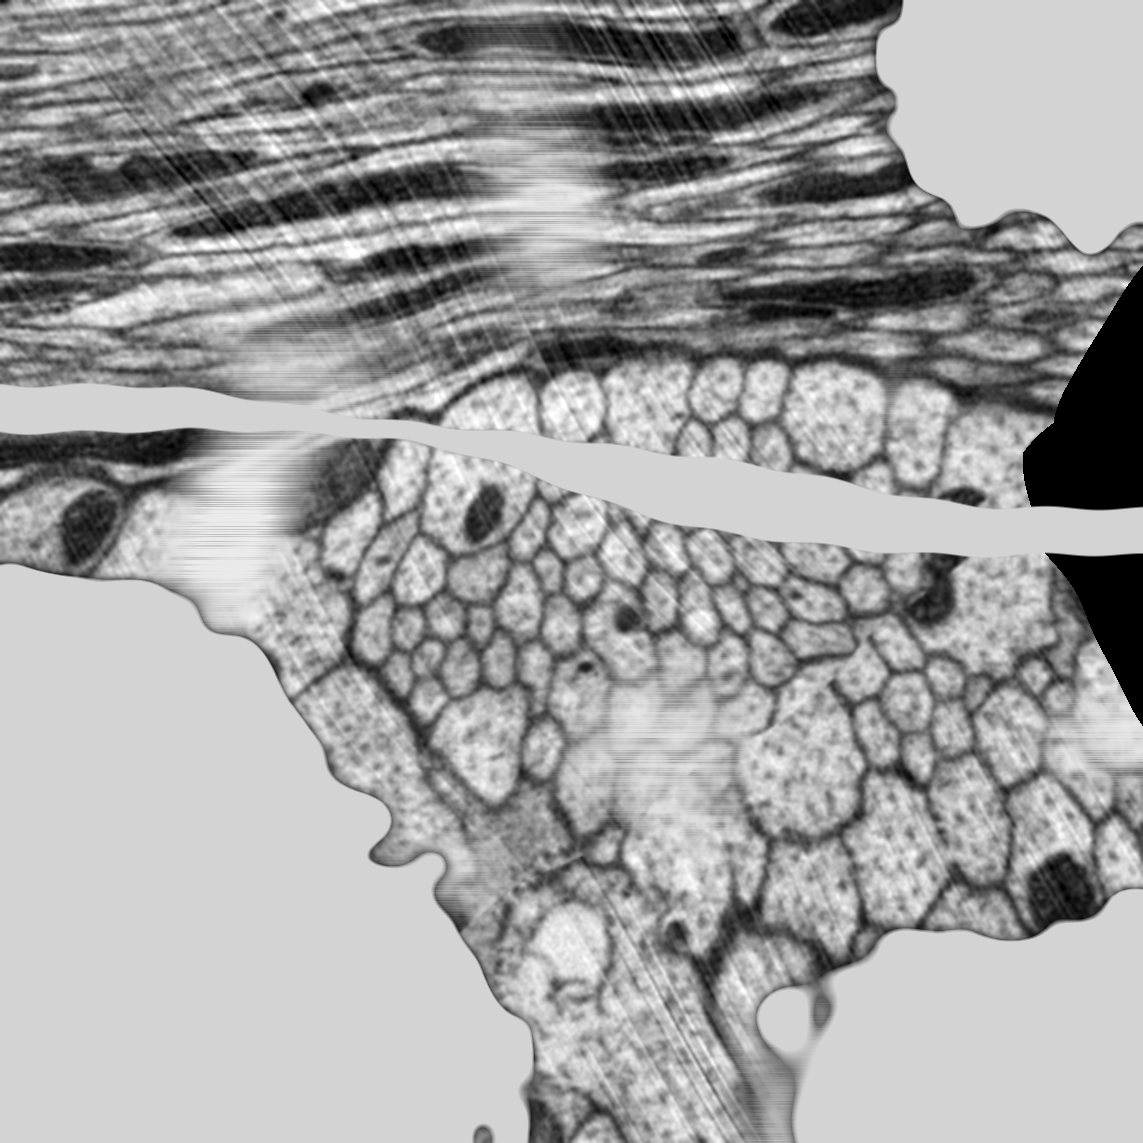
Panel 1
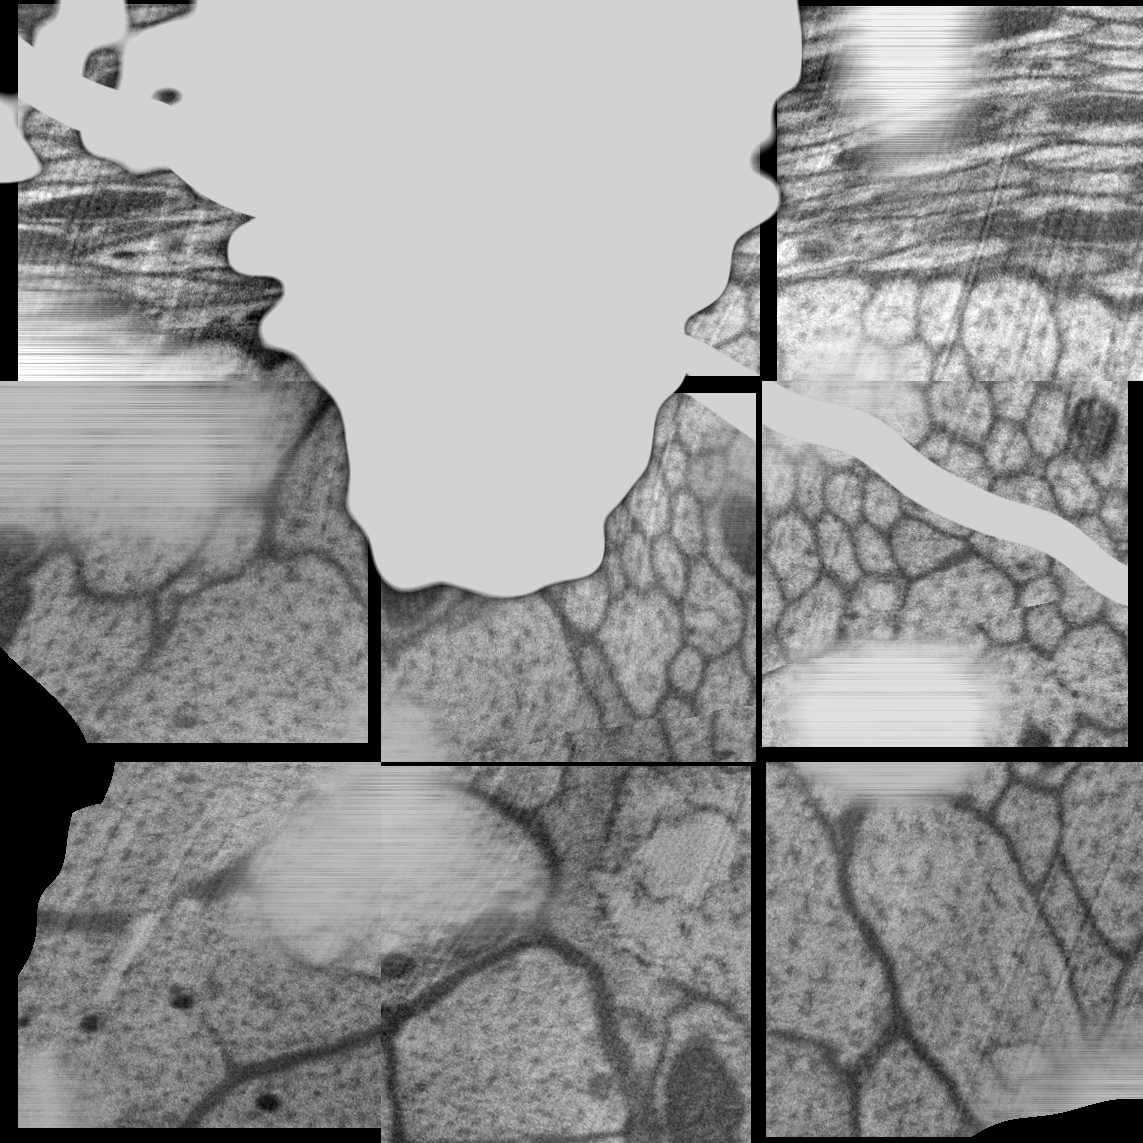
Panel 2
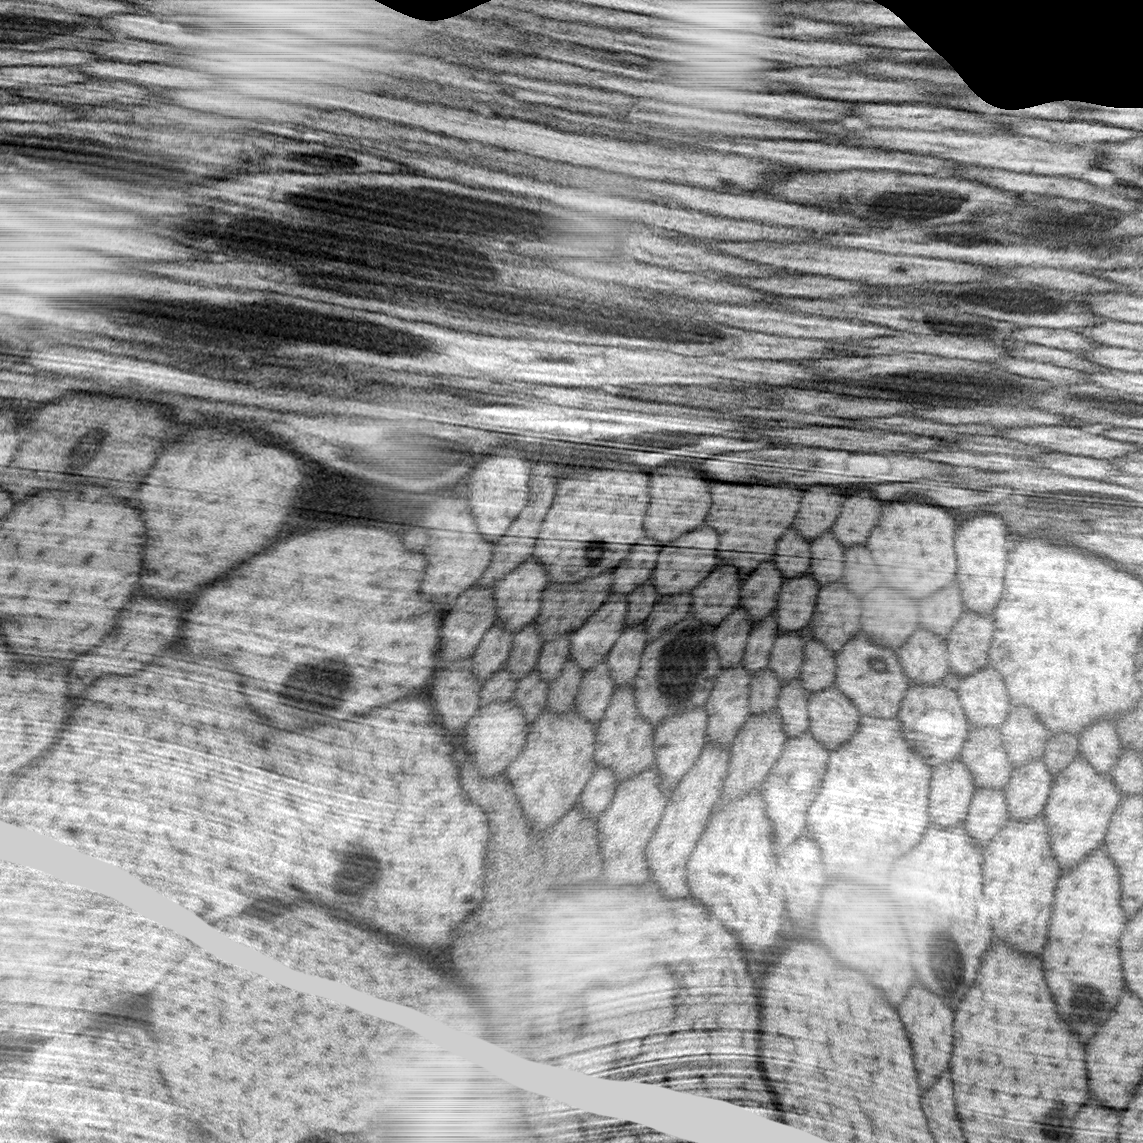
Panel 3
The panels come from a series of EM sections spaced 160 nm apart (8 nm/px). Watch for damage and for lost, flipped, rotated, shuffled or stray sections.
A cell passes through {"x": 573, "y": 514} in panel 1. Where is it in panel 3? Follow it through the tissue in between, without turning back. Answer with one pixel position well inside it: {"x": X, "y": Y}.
{"x": 682, "y": 564}

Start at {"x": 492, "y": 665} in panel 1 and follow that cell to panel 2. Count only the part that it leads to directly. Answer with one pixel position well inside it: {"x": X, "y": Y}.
{"x": 636, "y": 556}

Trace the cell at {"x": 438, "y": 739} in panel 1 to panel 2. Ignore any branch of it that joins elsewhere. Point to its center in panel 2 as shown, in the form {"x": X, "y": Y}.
{"x": 638, "y": 636}

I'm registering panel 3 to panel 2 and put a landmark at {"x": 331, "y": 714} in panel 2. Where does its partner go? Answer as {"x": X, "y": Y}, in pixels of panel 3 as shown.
{"x": 213, "y": 843}

